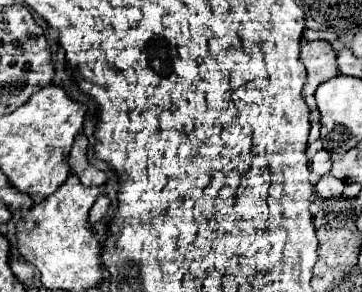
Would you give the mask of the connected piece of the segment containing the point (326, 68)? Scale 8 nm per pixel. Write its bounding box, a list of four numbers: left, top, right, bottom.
[300,40,340,98]

